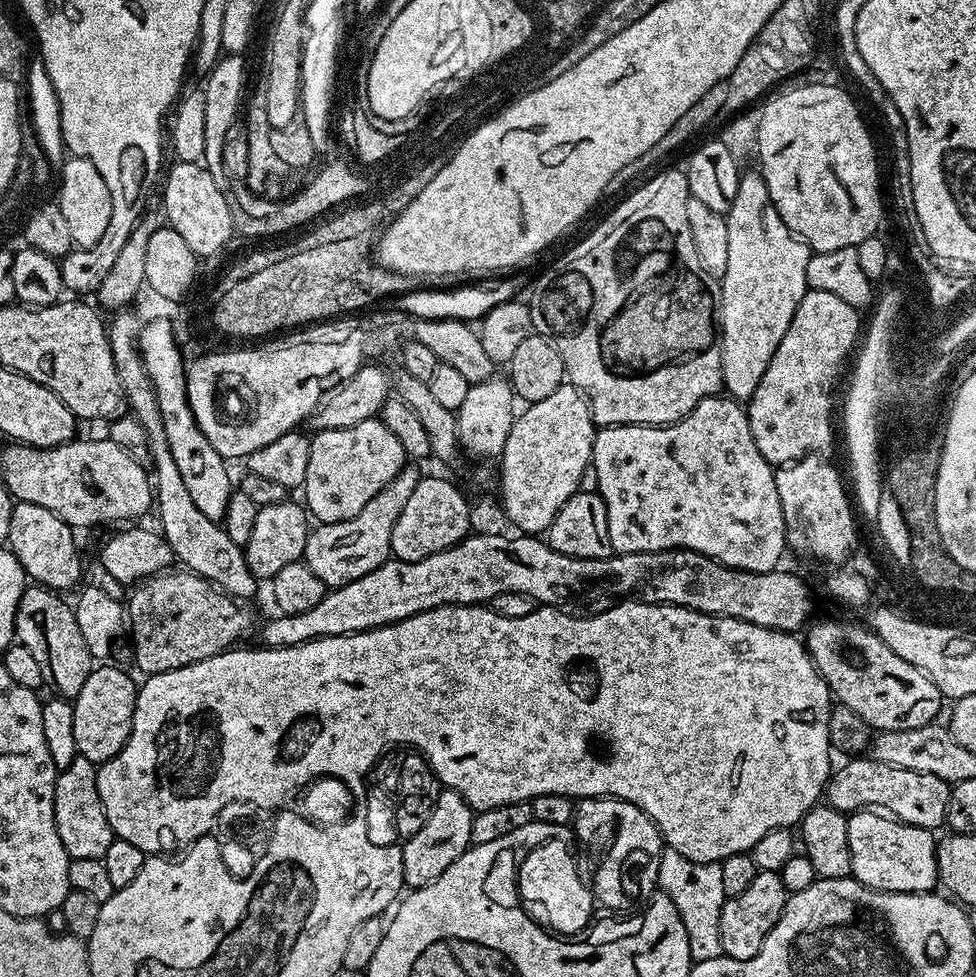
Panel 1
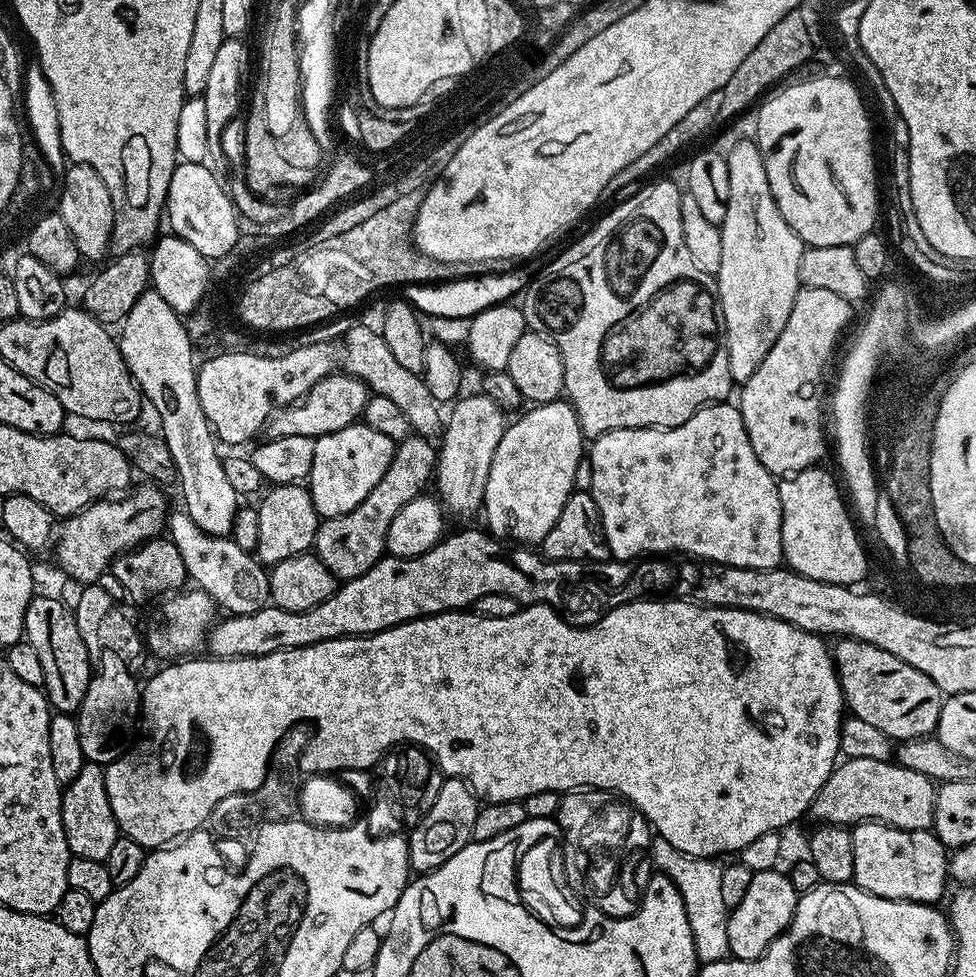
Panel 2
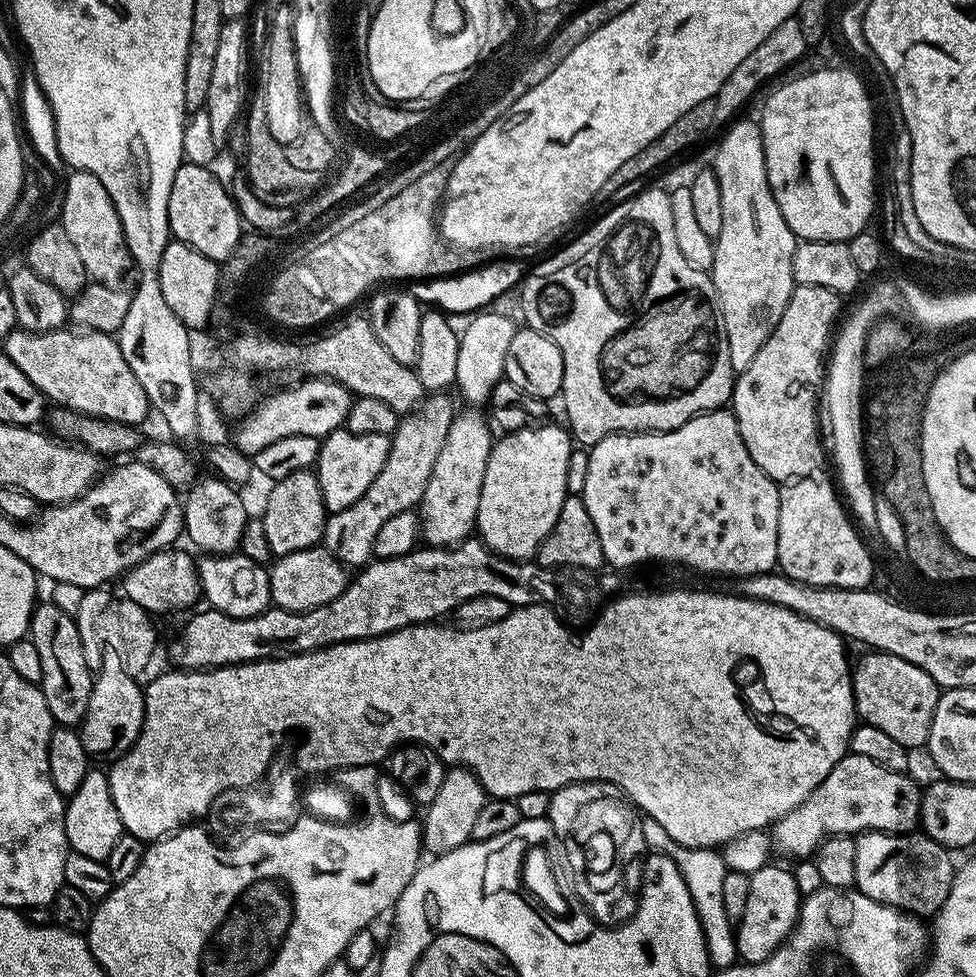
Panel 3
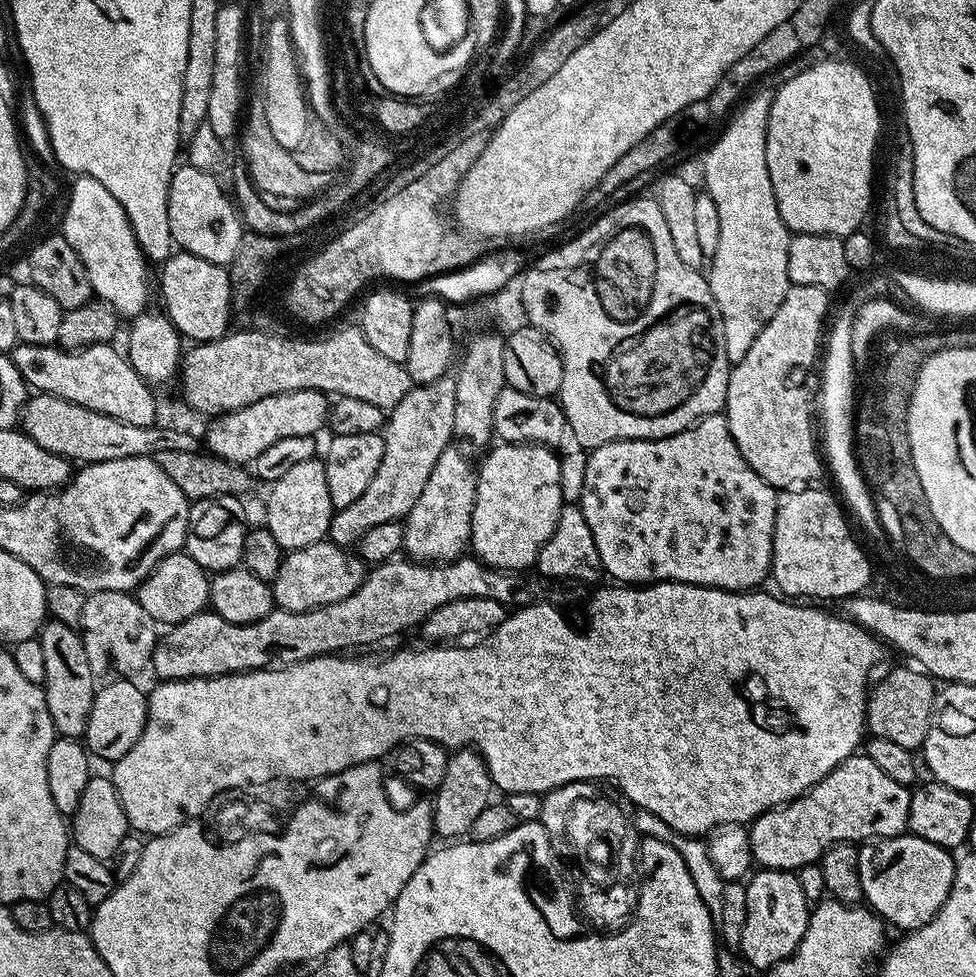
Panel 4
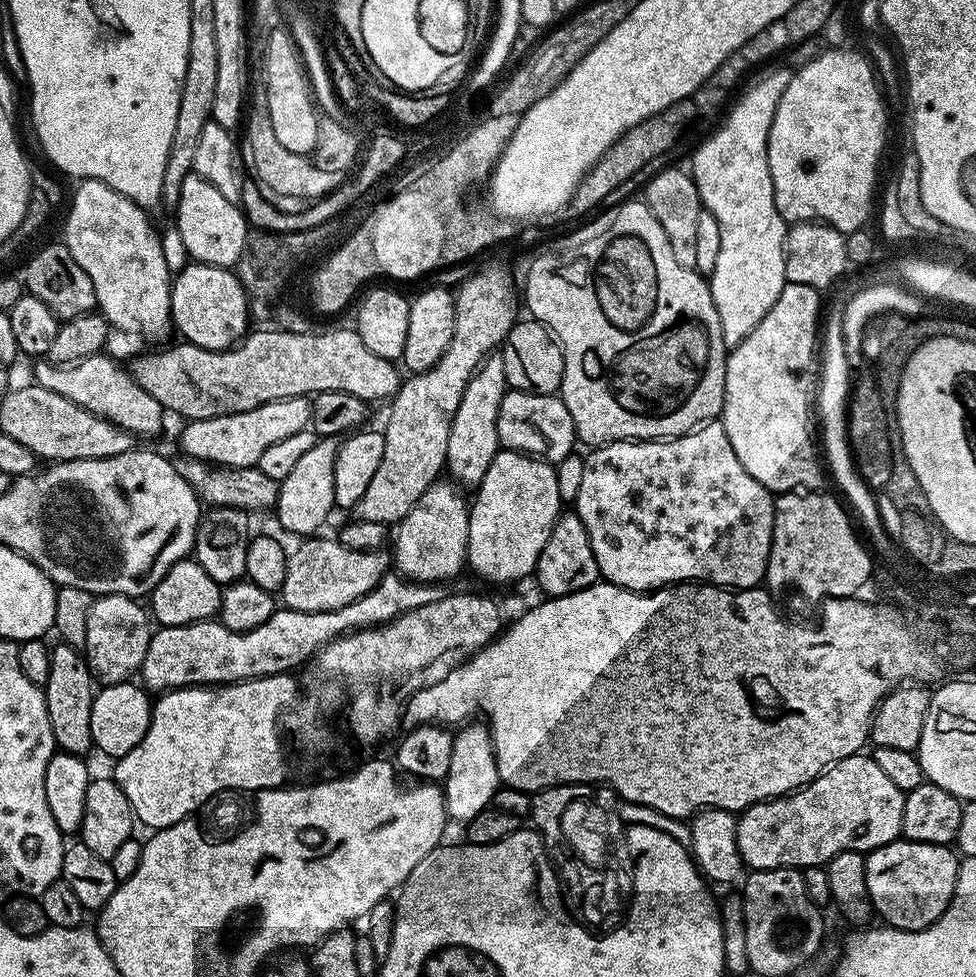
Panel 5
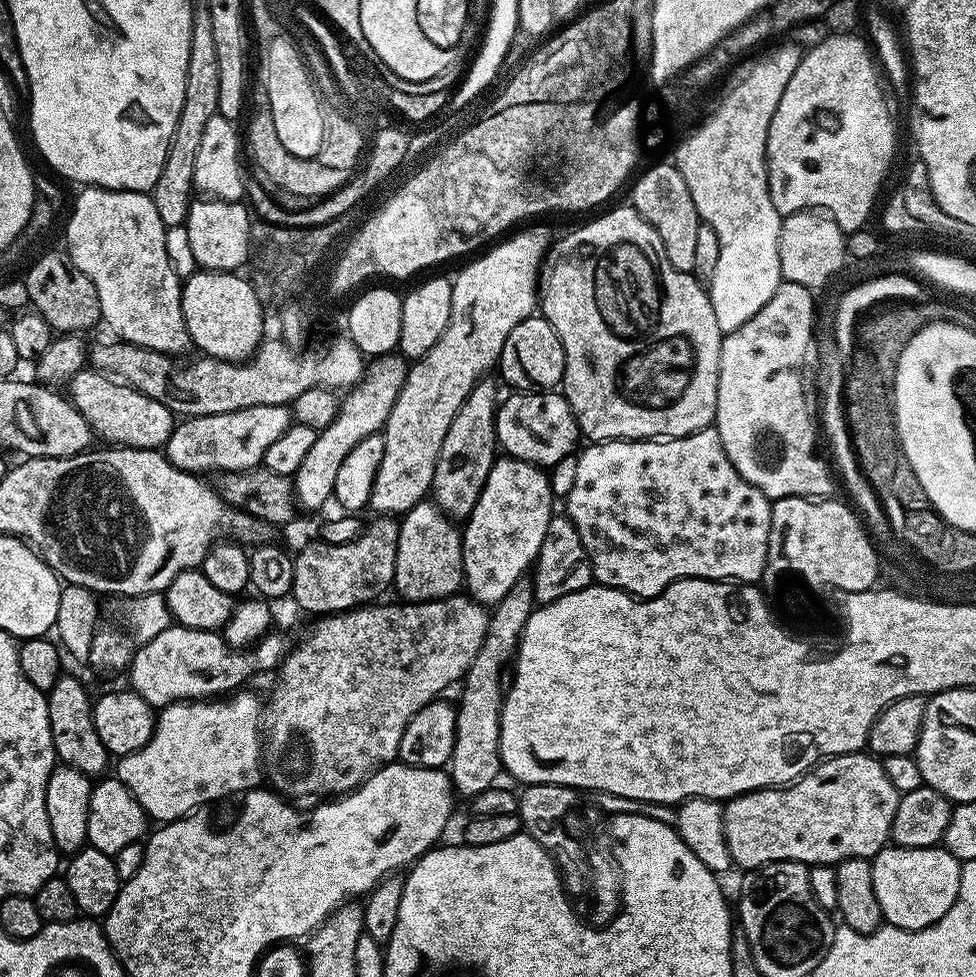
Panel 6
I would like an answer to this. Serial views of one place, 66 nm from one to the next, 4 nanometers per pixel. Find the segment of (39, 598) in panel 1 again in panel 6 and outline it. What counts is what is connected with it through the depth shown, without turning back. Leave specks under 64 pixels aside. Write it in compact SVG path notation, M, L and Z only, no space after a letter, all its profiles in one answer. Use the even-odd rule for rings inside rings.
M61 674L58 682L54 682L54 686L46 695L57 761L65 768L82 770L82 774L89 778L99 777L108 760L110 764L110 754L106 746L102 746L102 738L98 738L98 730L94 726L93 697L88 697L88 692L78 677L68 674Z

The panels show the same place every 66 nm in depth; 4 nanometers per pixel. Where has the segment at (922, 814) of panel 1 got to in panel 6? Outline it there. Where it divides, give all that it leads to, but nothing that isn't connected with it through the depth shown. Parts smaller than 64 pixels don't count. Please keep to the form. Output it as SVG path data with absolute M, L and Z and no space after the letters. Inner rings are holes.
M861 750L848 752L845 756L829 756L787 786L763 788L727 801L724 804L726 846L730 846L733 865L740 870L760 868L763 864L777 864L783 860L793 860L805 866L835 866L850 858L871 858L889 843L900 797L901 793L894 790L890 778L886 778L883 763L875 755Z

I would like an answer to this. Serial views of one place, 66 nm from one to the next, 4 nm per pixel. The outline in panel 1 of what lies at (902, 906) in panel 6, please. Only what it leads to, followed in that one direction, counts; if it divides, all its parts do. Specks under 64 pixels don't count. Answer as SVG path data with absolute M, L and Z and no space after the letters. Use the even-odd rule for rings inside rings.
M861 810L848 816L852 876L880 892L930 892L937 887L937 837L929 829L903 824L876 810Z

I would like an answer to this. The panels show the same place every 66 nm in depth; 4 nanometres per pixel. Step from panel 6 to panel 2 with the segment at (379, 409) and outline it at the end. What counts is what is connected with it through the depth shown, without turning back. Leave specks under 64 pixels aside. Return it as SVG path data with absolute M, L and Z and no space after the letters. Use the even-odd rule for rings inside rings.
M303 483L277 484L269 487L263 496L264 501L256 508L258 514L258 546L254 553L256 559L265 566L271 566L278 562L286 562L286 558L305 555L316 543L316 527L321 521L321 517L316 515L314 502L307 487Z

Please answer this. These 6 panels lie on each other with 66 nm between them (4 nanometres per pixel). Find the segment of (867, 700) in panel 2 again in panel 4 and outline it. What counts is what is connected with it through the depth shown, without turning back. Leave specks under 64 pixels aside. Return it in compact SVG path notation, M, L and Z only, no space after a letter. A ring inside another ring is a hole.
M915 667L912 668L894 669L877 688L875 685L871 689L868 697L866 728L873 736L890 738L890 742L898 742L898 746L920 750L924 747L938 688L933 677Z

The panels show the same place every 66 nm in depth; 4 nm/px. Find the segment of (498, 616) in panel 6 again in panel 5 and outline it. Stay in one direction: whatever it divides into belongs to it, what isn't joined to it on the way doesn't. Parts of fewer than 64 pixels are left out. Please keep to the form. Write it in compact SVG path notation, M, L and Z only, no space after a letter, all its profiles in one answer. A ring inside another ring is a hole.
M480 722L465 723L452 737L450 770L442 781L444 810L449 821L467 822L474 818L474 814L478 814L495 801L496 792L502 787L492 745L492 733L483 723L476 723Z

